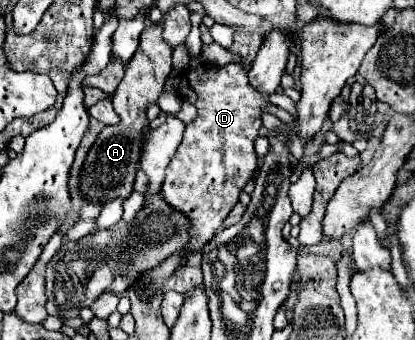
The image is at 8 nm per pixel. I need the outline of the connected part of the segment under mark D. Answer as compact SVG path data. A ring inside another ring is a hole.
M229 63L225 67L203 67L199 79L181 79L181 97L199 111L197 119L185 127L183 141L167 167L163 181L165 201L185 213L191 221L191 243L185 251L201 251L221 229L239 191L255 173L257 153L253 143L261 127L261 113L267 99L247 81L247 71Z

